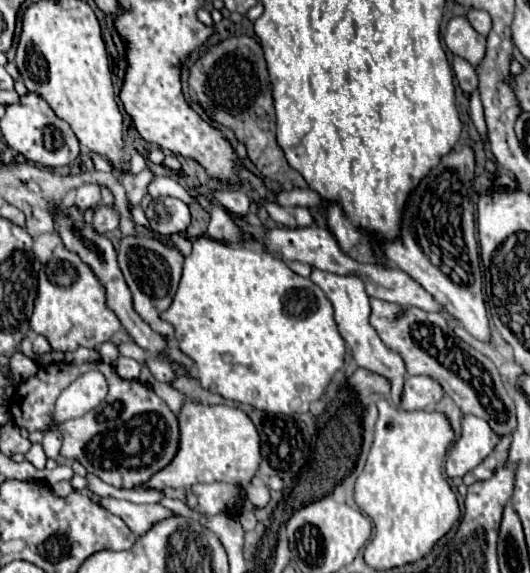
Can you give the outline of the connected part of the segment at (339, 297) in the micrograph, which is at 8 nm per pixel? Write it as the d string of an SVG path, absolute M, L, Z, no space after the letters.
M314 269L310 279L332 301L338 331L344 337L344 341L348 343L348 347L352 349L356 363L364 369L370 369L374 373L388 377L392 383L392 403L400 405L400 397L402 397L402 389L404 389L404 373L406 373L404 361L400 359L400 355L396 355L396 351L392 351L390 347L384 345L384 341L378 337L376 329L370 325L370 299L364 291L364 281L358 275L336 275L336 273L320 271L320 269Z

